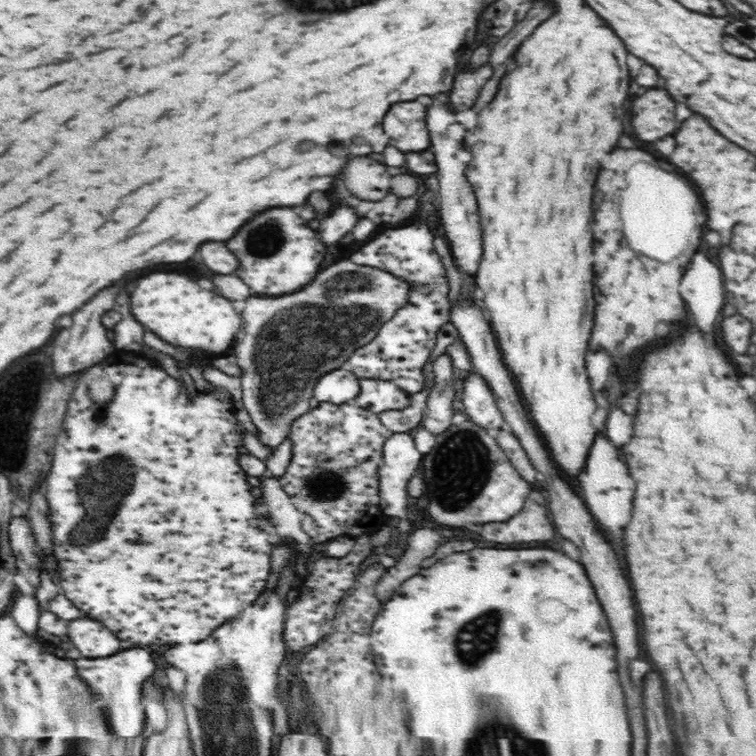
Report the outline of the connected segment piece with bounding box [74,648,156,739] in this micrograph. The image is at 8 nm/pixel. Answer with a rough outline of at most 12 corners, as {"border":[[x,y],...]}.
{"border":[[150,650],[82,656],[74,665],[92,687],[112,731],[140,736],[142,691],[156,672]]}

